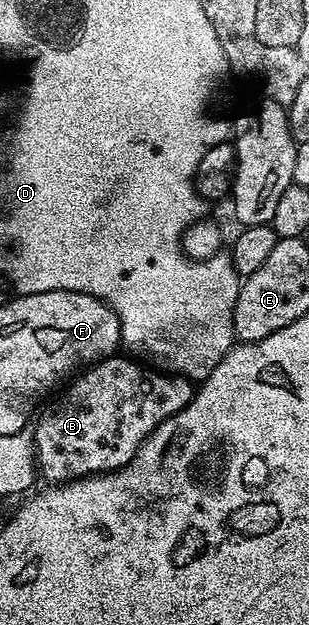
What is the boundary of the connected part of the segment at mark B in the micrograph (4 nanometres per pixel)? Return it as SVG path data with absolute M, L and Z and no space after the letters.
M130 357L118 358L103 359L85 368L69 384L71 387L67 386L59 399L37 416L32 427L34 462L37 474L43 475L47 484L119 471L136 457L143 441L164 420L192 401L196 387L191 380Z

